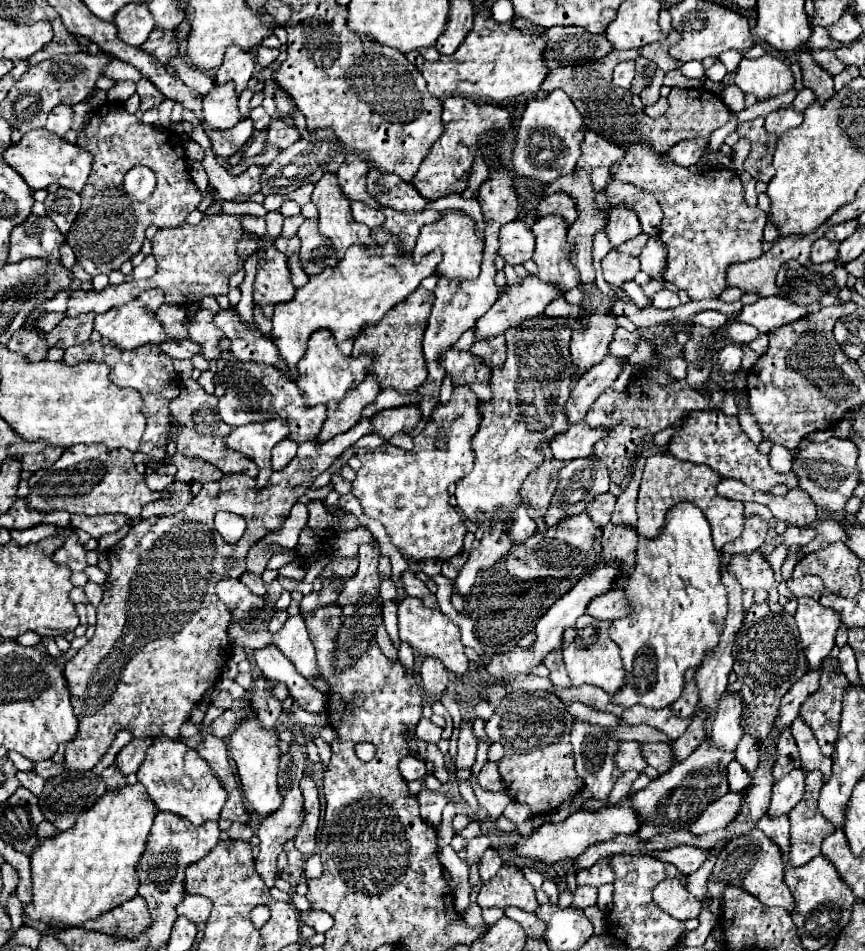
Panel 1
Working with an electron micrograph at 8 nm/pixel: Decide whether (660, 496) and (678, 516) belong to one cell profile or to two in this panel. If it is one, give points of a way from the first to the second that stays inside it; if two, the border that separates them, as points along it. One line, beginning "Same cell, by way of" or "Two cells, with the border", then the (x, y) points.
Two cells, with the border (659, 536), (661, 529), (665, 526), (667, 513), (678, 504), (694, 504), (694, 506), (700, 508), (700, 510), (704, 513), (706, 520)

